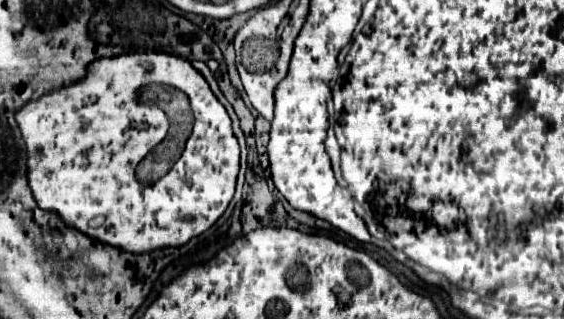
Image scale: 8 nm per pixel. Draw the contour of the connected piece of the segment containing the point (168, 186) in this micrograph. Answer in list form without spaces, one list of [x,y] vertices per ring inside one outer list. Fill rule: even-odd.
[[[135,52],[95,60],[89,66],[85,80],[25,104],[17,112],[17,122],[27,144],[29,186],[37,204],[43,210],[59,212],[67,224],[75,226],[83,234],[133,254],[151,252],[165,246],[183,246],[193,236],[203,234],[215,224],[215,218],[227,210],[231,194],[235,192],[235,180],[240,169],[240,146],[231,132],[231,118],[211,92],[205,78],[187,60],[171,54]],[[153,82],[175,86],[189,96],[195,114],[195,126],[181,158],[173,164],[173,170],[169,170],[169,174],[159,182],[143,186],[135,178],[135,168],[147,156],[147,152],[165,138],[169,128],[165,112],[159,108],[141,106],[139,96],[135,94],[135,86],[147,86]]]

